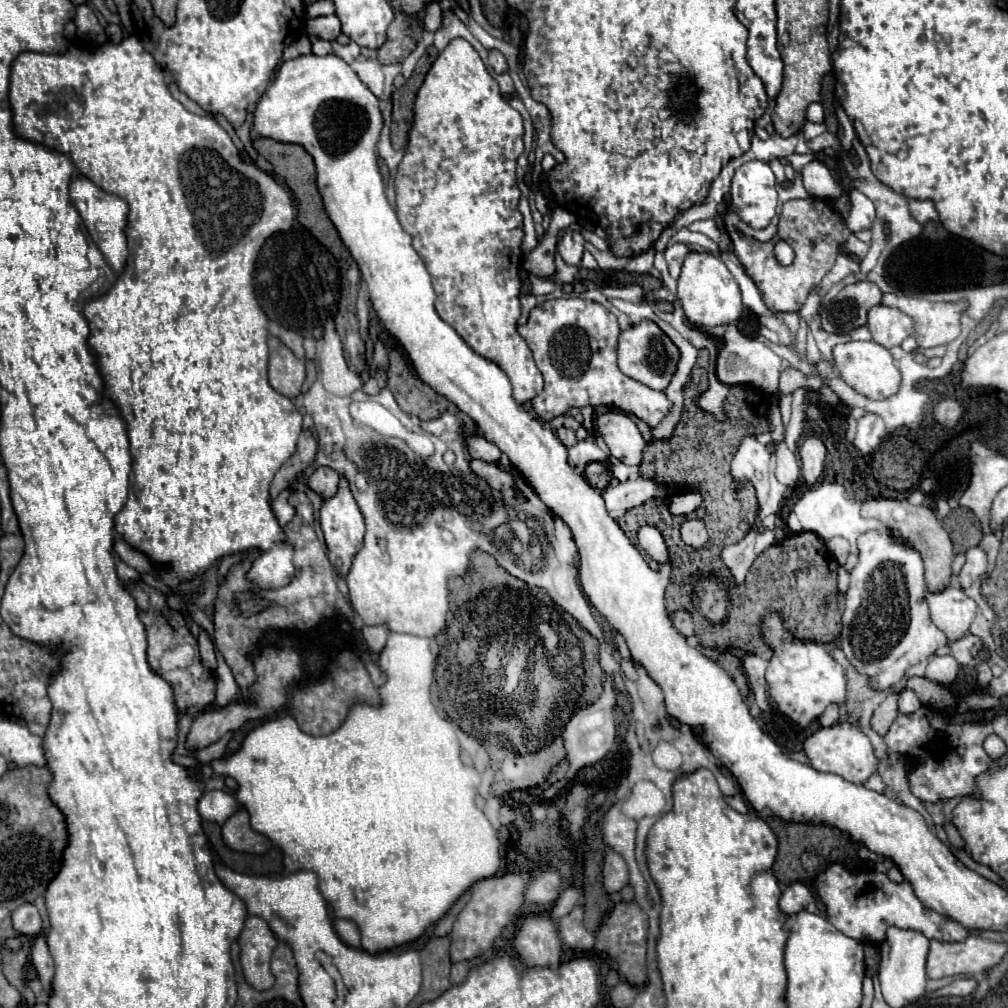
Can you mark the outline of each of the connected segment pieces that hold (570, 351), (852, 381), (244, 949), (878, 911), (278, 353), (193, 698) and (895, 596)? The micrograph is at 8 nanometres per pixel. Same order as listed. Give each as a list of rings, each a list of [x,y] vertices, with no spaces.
[[[582,298],[546,300],[530,312],[524,326],[518,326],[518,334],[526,340],[536,366],[544,376],[544,390],[532,400],[532,408],[540,420],[550,422],[570,408],[596,408],[604,404],[624,414],[632,414],[654,428],[672,408],[664,392],[652,390],[618,370],[616,344],[620,328],[616,316],[596,302]]]
[[[876,342],[838,344],[834,348],[834,366],[840,370],[840,376],[844,378],[844,382],[848,386],[852,386],[856,392],[864,394],[870,400],[890,398],[900,390],[900,384],[902,384],[902,374],[890,354],[890,350]]]
[[[248,916],[238,944],[246,982],[256,990],[272,988],[274,976],[270,972],[270,956],[278,944],[278,938],[270,930],[268,922],[258,916]]]
[[[832,864],[824,874],[820,874],[816,878],[816,890],[818,890],[822,902],[826,904],[828,920],[832,920],[832,924],[836,928],[840,928],[840,932],[844,932],[846,936],[852,936],[860,942],[870,940],[870,942],[880,944],[880,940],[884,940],[884,932],[888,926],[916,928],[916,930],[924,932],[930,940],[940,940],[940,942],[960,942],[970,934],[968,928],[964,928],[960,922],[956,922],[948,916],[942,916],[936,910],[924,906],[916,898],[908,880],[896,884],[896,882],[888,880],[886,874],[874,872],[874,870],[850,874],[840,864]]]
[[[276,336],[268,338],[268,348],[270,348],[270,362],[268,362],[270,386],[278,394],[294,400],[300,394],[306,378],[304,362],[298,360]]]
[[[198,654],[190,666],[166,672],[164,678],[172,684],[176,706],[182,714],[198,714],[214,702],[216,682]]]
[[[884,528],[884,530],[864,532],[858,538],[858,550],[860,550],[858,564],[852,570],[852,582],[846,594],[846,610],[842,616],[840,646],[846,658],[860,672],[868,674],[878,688],[888,688],[904,676],[908,666],[930,658],[936,648],[946,646],[948,638],[930,620],[928,604],[924,600],[926,582],[924,582],[922,556],[916,548],[912,548],[906,540],[896,538],[888,528]]]

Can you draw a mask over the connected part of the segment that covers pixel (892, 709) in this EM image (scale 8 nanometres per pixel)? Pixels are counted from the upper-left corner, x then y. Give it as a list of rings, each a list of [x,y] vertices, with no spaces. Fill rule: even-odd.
[[[890,694],[890,696],[874,710],[874,716],[872,716],[870,724],[872,724],[872,728],[874,728],[880,736],[884,736],[884,734],[888,732],[892,720],[894,720],[896,714],[898,714],[896,700],[898,700],[898,694]]]

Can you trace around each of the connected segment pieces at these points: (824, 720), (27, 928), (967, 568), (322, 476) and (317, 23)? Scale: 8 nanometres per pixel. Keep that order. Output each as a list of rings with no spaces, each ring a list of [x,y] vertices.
[[[828,706],[828,710],[824,712],[819,718],[820,725],[822,727],[830,727],[839,722],[840,708],[838,706]]]
[[[22,904],[20,908],[16,908],[12,912],[12,924],[14,930],[24,936],[36,936],[42,928],[42,920],[34,904]]]
[[[980,546],[968,548],[966,550],[966,564],[964,564],[964,568],[962,568],[960,576],[958,576],[962,588],[968,588],[972,582],[982,578],[986,574],[986,566],[988,566],[986,552]]]
[[[316,468],[316,472],[308,478],[308,486],[310,490],[314,490],[322,500],[328,500],[332,496],[336,496],[338,492],[338,484],[340,484],[340,476],[338,472],[334,472],[332,468]]]
[[[318,16],[306,22],[306,34],[308,36],[318,36],[324,40],[336,40],[340,34],[340,20],[338,16]]]

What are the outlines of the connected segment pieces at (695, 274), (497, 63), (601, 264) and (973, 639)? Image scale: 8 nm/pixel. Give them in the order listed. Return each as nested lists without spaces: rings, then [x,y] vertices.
[[[690,252],[684,258],[676,296],[680,300],[687,321],[699,328],[730,324],[738,320],[742,314],[742,298],[736,280],[732,278],[724,262],[710,252]]]
[[[492,50],[492,52],[488,54],[488,62],[490,62],[490,66],[494,68],[494,72],[496,72],[496,74],[504,74],[504,72],[508,70],[506,58],[504,58],[504,56],[502,56],[502,52],[498,52],[498,50]]]
[[[591,243],[585,244],[585,250],[589,251],[593,254],[595,252],[595,258],[597,260],[597,264],[600,270],[607,271],[607,270],[623,270],[626,264],[629,262],[628,257],[616,257],[612,254],[611,251],[600,251]]]
[[[966,634],[964,638],[960,638],[956,642],[950,642],[948,648],[950,648],[950,656],[954,656],[958,660],[958,664],[966,666],[978,654],[980,646],[982,646],[982,642],[980,642],[978,636]]]

